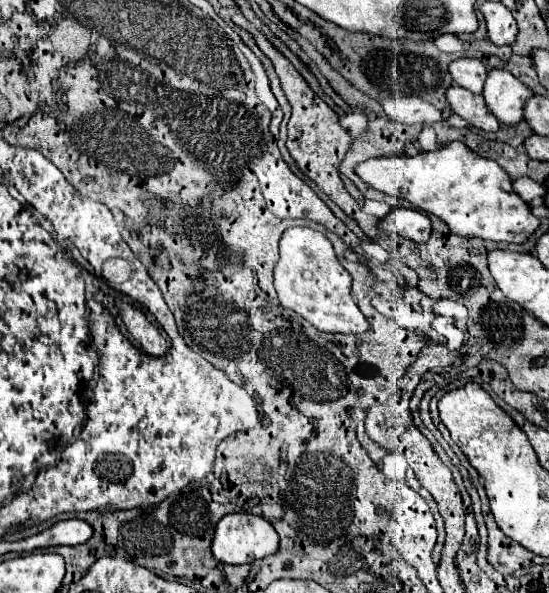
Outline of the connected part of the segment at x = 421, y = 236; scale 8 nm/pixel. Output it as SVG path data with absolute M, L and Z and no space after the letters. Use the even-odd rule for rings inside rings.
M407 207L393 209L385 219L379 221L379 229L387 233L397 233L409 241L425 243L431 237L431 221L425 213Z

